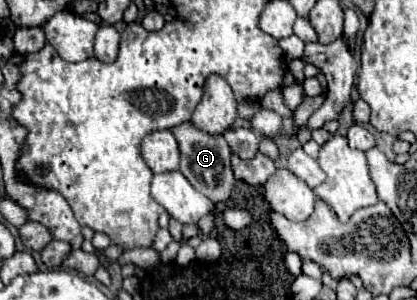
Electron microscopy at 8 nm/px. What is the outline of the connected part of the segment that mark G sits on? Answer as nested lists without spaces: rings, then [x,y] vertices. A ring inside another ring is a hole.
[[[183,122],[179,126],[171,128],[173,136],[177,138],[179,144],[179,152],[181,152],[181,164],[179,170],[185,174],[185,178],[189,178],[191,186],[195,190],[199,190],[201,194],[205,194],[209,200],[217,202],[225,202],[231,194],[231,188],[235,184],[233,172],[231,172],[231,148],[225,142],[225,138],[213,136],[209,132],[199,130],[197,126],[193,126],[193,122]]]

